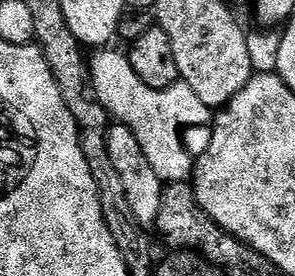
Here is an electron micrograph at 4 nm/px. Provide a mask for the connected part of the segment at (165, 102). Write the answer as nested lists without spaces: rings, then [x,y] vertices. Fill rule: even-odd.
[[[96,50],[89,59],[93,85],[101,105],[112,120],[125,124],[133,137],[141,141],[141,149],[145,149],[149,165],[157,169],[164,184],[188,182],[193,175],[193,155],[187,152],[183,144],[183,131],[190,127],[206,128],[213,119],[212,108],[206,107],[198,99],[197,93],[193,93],[193,89],[189,89],[189,85],[182,81],[169,89],[149,89],[149,85],[145,85],[145,81],[133,73],[133,65],[126,54],[122,50],[111,50]]]

